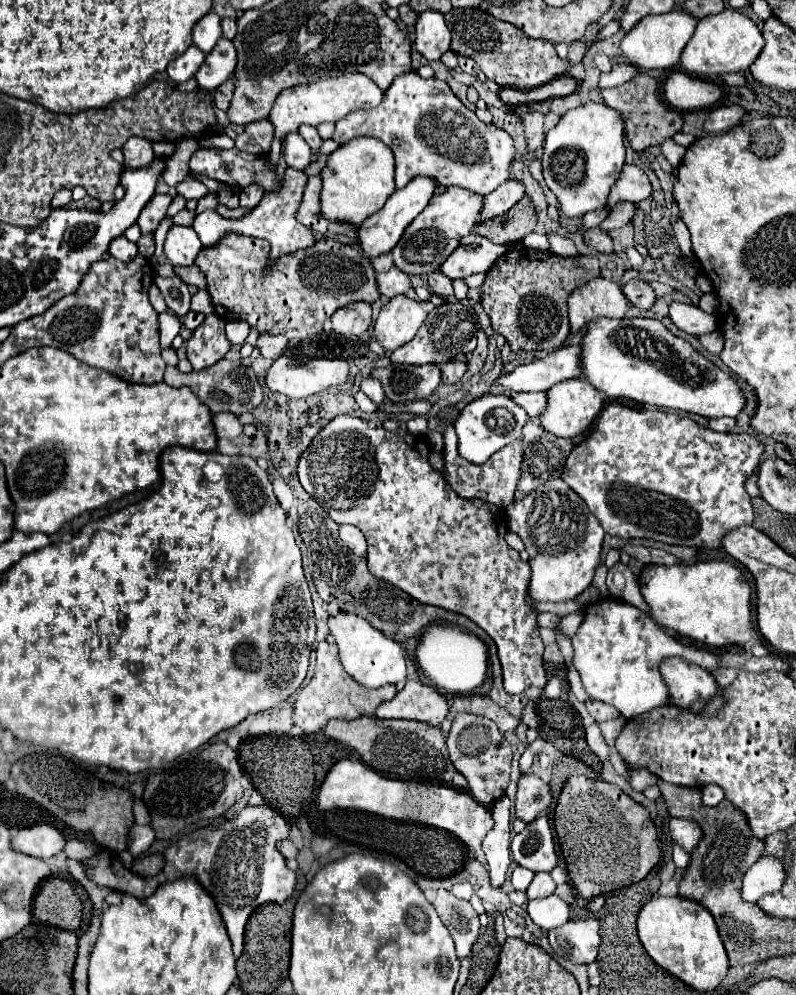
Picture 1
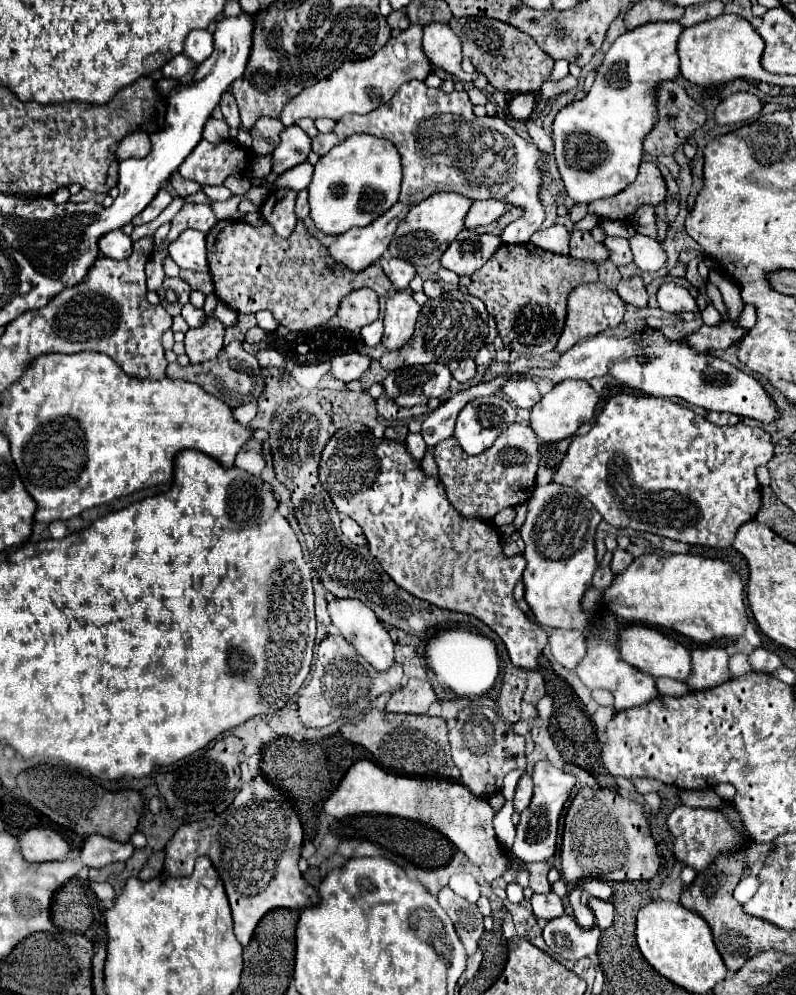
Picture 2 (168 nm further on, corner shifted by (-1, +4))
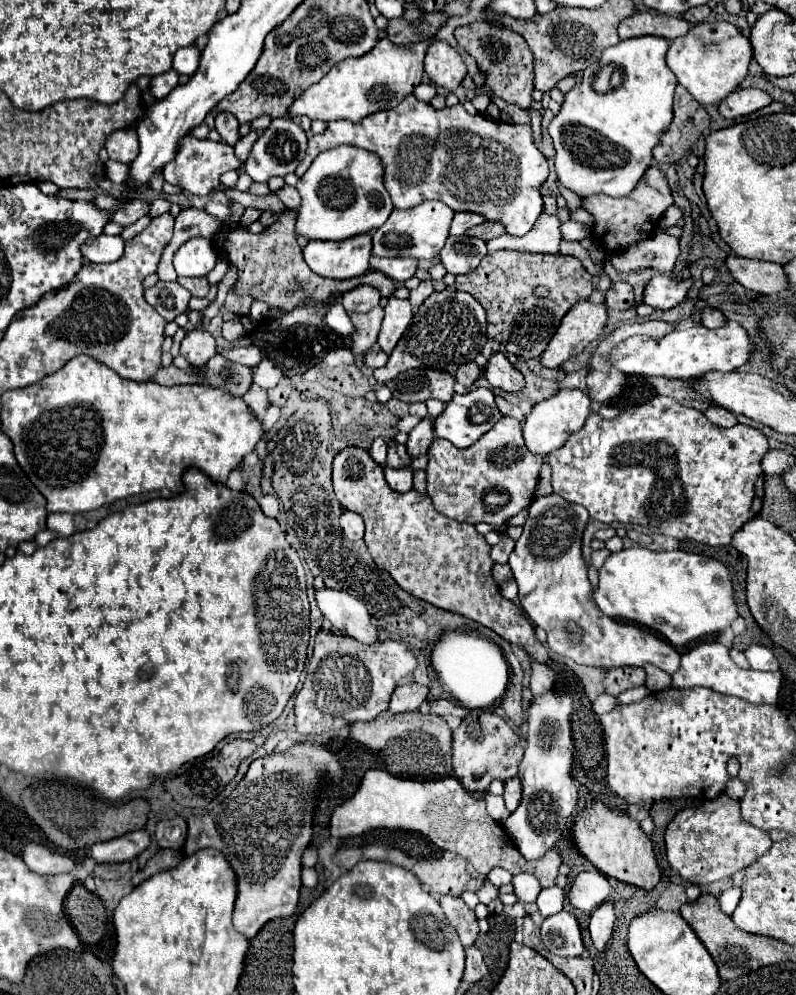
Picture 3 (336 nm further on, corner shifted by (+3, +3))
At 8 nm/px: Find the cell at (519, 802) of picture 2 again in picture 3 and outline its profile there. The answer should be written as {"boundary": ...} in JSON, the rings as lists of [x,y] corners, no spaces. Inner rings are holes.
{"boundary":[[[519,778],[505,780],[503,800],[505,800],[505,806],[507,806],[509,812],[513,812],[519,806],[519,802],[521,802],[521,782],[519,782]]]}

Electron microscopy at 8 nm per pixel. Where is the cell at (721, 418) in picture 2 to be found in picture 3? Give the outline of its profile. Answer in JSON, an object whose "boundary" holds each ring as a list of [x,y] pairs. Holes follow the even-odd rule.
{"boundary":[[[709,406],[709,410],[705,412],[705,416],[717,424],[717,426],[735,426],[737,424],[737,418],[733,412],[721,408],[721,406]]]}

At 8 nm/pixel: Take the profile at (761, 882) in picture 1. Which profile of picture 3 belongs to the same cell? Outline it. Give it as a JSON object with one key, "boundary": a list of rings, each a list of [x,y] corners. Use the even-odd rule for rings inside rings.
{"boundary":[[[729,888],[719,896],[719,906],[725,914],[733,914],[733,910],[737,908],[741,898],[741,888]]]}

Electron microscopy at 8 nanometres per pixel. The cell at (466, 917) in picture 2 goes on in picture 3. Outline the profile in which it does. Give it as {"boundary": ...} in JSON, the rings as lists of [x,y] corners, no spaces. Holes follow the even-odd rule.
{"boundary":[[[441,896],[441,908],[443,908],[447,920],[457,930],[461,944],[465,948],[471,946],[477,940],[477,934],[479,934],[475,912],[457,896]]]}

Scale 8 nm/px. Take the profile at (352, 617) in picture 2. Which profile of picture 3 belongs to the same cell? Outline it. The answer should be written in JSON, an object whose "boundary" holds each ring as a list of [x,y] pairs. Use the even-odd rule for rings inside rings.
{"boundary":[[[315,590],[315,600],[323,616],[337,628],[341,634],[347,634],[363,644],[373,644],[379,640],[377,626],[365,608],[365,604],[353,598],[345,590]]]}

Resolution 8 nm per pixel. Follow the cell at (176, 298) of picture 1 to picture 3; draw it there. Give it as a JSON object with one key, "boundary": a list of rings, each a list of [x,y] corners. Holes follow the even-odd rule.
{"boundary":[[[159,280],[155,286],[145,290],[145,300],[167,320],[171,322],[175,316],[189,310],[189,290],[179,286],[177,282]]]}

